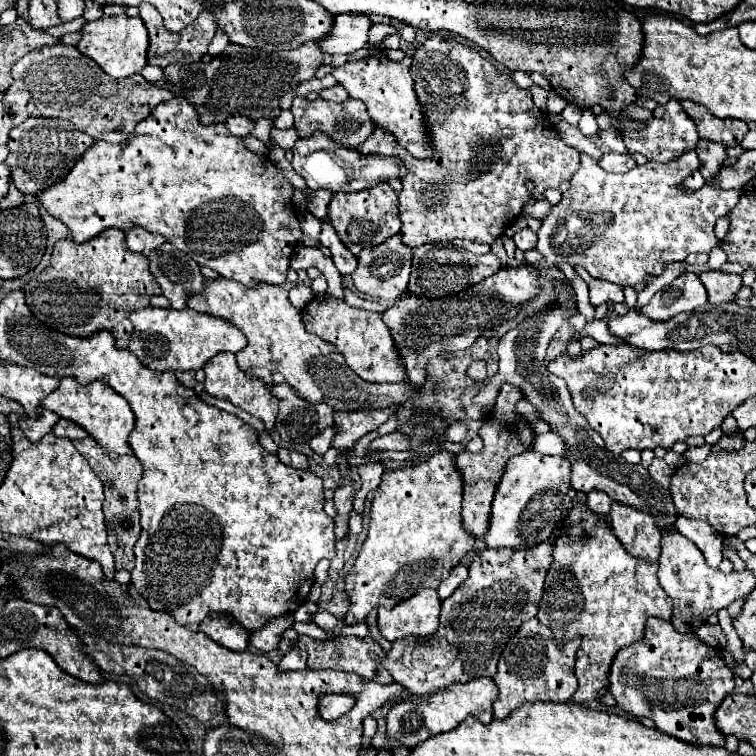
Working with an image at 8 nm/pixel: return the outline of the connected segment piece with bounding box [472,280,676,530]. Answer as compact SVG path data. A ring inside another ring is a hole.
M552 280L552 286L556 290L556 302L552 306L548 306L546 310L542 310L540 314L524 318L516 328L512 328L498 340L500 370L478 390L478 394L474 396L472 402L478 406L494 404L500 384L504 384L504 382L514 384L516 388L520 388L520 392L524 392L524 400L528 400L536 406L540 420L548 422L552 432L564 440L564 444L566 444L564 458L568 462L572 462L570 464L572 466L570 482L576 490L580 490L580 492L590 492L594 488L602 490L616 502L630 504L638 510L652 514L656 520L656 526L660 530L670 530L670 528L674 528L674 522L676 522L676 508L674 508L670 492L666 488L662 488L658 482L654 482L652 476L648 474L648 470L642 468L642 464L628 464L624 458L614 458L606 450L600 434L594 432L586 424L588 420L580 412L576 412L576 408L572 406L572 398L570 398L570 392L568 392L564 380L554 376L546 368L544 356L546 356L548 344L552 342L556 330L564 324L564 320L578 312L572 284L568 280Z

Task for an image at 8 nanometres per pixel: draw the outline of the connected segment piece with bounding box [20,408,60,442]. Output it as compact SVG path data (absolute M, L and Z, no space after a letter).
M40 408L40 418L28 418L24 416L20 420L20 428L22 432L28 436L30 442L38 442L40 438L44 438L48 432L52 432L52 426L60 420L58 414Z

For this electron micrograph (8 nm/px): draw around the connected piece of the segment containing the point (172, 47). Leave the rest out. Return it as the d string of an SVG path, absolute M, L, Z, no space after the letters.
M208 2L204 4L200 16L188 26L184 28L182 32L168 32L162 24L162 16L156 12L156 8L152 8L150 4L142 4L140 6L140 18L144 20L146 28L148 28L148 34L150 34L150 48L148 48L148 62L154 64L154 66L168 66L172 62L180 62L180 64L186 64L186 62L196 62L200 60L206 52L208 52L208 44L210 40L214 38L214 32L216 32L216 14L210 10Z

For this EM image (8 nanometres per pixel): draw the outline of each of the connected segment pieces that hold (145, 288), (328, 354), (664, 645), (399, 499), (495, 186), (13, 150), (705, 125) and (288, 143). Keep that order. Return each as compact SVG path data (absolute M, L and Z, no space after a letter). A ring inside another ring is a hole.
M108 228L100 232L94 240L84 242L84 244L76 244L72 240L56 242L50 266L42 270L38 278L30 280L24 286L26 304L32 312L40 312L40 322L70 336L90 336L98 332L100 328L104 328L112 332L118 348L128 348L128 340L132 334L132 324L128 320L130 312L148 306L150 298L158 292L160 292L160 286L156 284L154 276L148 270L146 256L130 252L124 240L124 232L116 228Z
M208 278L200 296L188 298L188 308L222 316L232 322L246 336L248 344L236 358L238 366L266 384L274 386L280 382L290 384L304 400L318 404L326 402L334 410L360 410L360 408L388 408L392 404L404 404L408 400L408 386L398 384L372 384L358 378L344 362L342 354L334 344L328 344L306 332L300 310L288 300L288 290L274 284L256 284L252 288L220 278Z
M652 616L646 622L646 636L644 640L622 648L608 672L608 692L616 698L618 708L626 714L632 714L634 718L648 716L654 720L656 728L662 732L692 742L692 744L712 744L712 746L724 746L724 736L716 728L716 708L722 704L722 700L732 694L734 680L732 670L726 666L722 654L718 648L708 646L702 642L694 632L678 632L672 622L662 620L658 616Z
M438 452L438 454L434 454L428 462L420 464L420 466L402 468L402 470L390 470L390 472L384 472L384 474L382 474L382 482L380 482L380 486L376 488L374 500L372 500L370 528L368 528L366 542L364 542L360 554L358 554L356 564L354 564L354 574L352 574L352 578L346 580L346 592L348 592L348 596L350 596L350 610L346 612L344 620L346 620L348 624L364 622L366 616L368 616L368 612L370 612L372 608L376 608L376 606L396 606L398 602L402 602L402 600L414 596L418 590L424 590L424 588L438 588L440 580L448 578L450 570L452 570L456 564L464 562L464 558L466 558L468 554L474 554L474 552L476 552L476 546L474 546L474 544L476 544L476 536L470 534L470 532L464 528L464 522L460 520L460 512L462 512L462 488L464 488L462 482L464 482L464 480L462 480L462 476L460 476L460 470L456 468L456 456L454 456L452 452Z
M434 34L414 50L410 74L414 78L418 100L424 108L424 116L428 118L426 124L434 132L438 156L432 160L416 160L398 146L390 132L382 128L374 128L372 136L368 136L368 140L360 146L362 154L396 154L408 168L408 174L402 178L404 186L398 192L398 212L402 220L400 232L404 244L416 248L426 242L450 242L454 238L492 244L504 228L520 216L520 208L530 198L526 190L528 180L536 184L536 198L542 198L546 188L558 188L560 182L570 180L578 170L578 150L560 140L552 122L534 104L530 90L520 88L512 80L510 72L498 70L474 48Z
M28 118L26 126L16 126L10 132L10 154L6 158L6 164L12 172L12 182L22 194L36 196L44 188L64 180L64 176L74 168L74 164L92 146L92 142L94 140L74 128L72 122L64 122L58 118Z
M680 100L680 106L698 124L700 138L708 138L712 142L732 146L732 144L740 144L748 132L748 124L744 120L720 120L692 100Z
M292 126L292 128L288 128L288 130L278 130L278 128L272 128L270 138L272 138L272 140L280 146L280 148L284 148L284 150L292 148L292 146L294 146L294 142L298 140L298 136L296 136L296 128L294 128L294 126Z

